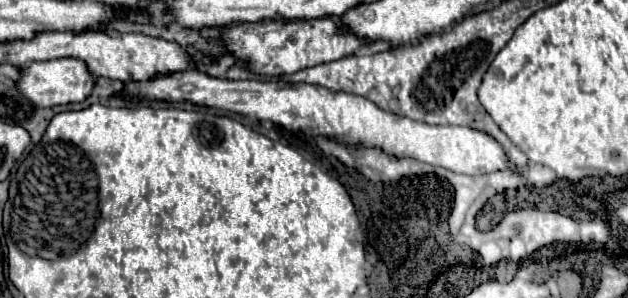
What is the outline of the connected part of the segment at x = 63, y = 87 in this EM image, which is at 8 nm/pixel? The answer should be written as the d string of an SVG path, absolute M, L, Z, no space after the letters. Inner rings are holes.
M51 59L51 61L35 61L21 69L21 81L17 83L19 91L33 101L37 107L55 107L55 105L67 105L67 103L81 103L85 101L93 87L95 77L85 69L83 61L77 59Z

